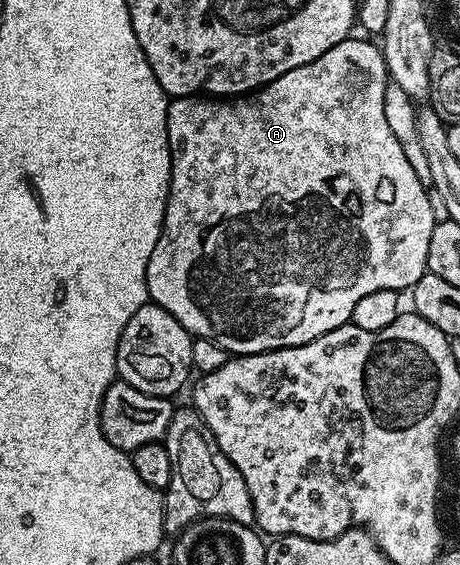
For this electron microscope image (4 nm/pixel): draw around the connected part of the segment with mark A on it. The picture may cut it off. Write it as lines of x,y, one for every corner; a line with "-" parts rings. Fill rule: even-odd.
346,39
339,42
335,47
331,47
331,51
323,51
323,55
319,55
319,59
315,59
303,67
295,67
295,71
287,71
287,75
279,75
279,79
267,83
261,89
254,89
248,95
237,95
232,99
214,99
209,95
194,95
192,97
174,97
169,102
167,135
169,136
169,150
173,152
173,166
171,167
169,198
159,243
155,243
155,251
151,251
151,259
147,259
145,282
149,292
149,301
168,311
194,338
211,339
215,343
219,343
219,347
223,347
231,355
270,353
273,349
286,349
303,343
311,343
311,339
319,339
319,335
327,335
327,331
335,331
340,325
350,324
353,320
355,303
359,303
359,299
363,299
363,295
371,295
371,291
380,289
412,290
413,285
419,283
419,279
427,271
427,246
431,244
431,231
435,224
434,202
431,200
430,190
423,183
419,183
419,175
415,175
411,163
407,163
407,155
403,155
403,147
399,147
399,139
395,139
395,135
391,135
391,127
387,127
387,115
383,115
383,95
387,84
384,53
376,44
372,45
369,41
353,40

